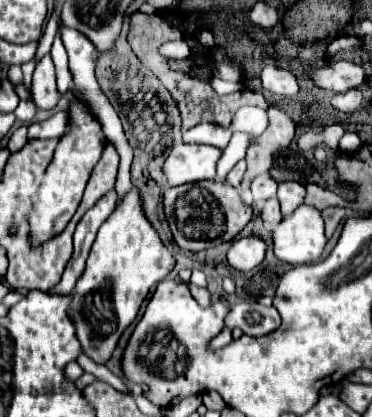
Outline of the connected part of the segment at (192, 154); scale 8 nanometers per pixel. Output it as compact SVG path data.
M182 143L182 145L172 147L172 151L164 163L164 173L166 173L168 185L214 179L216 163L220 157L222 157L222 149L212 147L212 145Z

